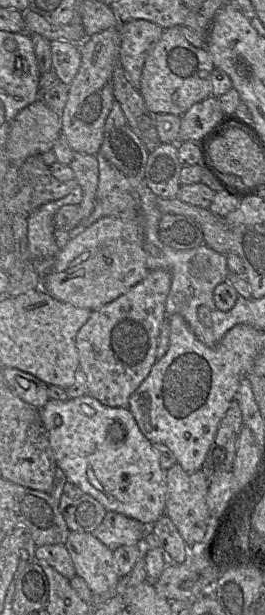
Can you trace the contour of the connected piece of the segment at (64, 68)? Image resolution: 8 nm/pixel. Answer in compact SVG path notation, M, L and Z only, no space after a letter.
M64 40L50 42L53 70L58 80L70 85L81 65L80 45Z

